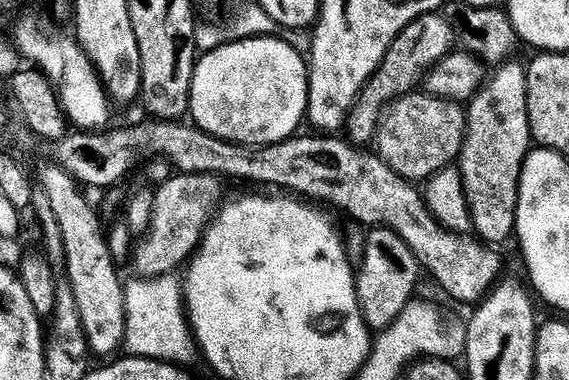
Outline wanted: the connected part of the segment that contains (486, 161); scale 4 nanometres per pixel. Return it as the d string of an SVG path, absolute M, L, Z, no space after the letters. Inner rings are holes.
M516 64L507 76L500 72L489 79L467 105L468 133L460 152L458 171L468 199L472 228L480 238L493 246L513 239L516 231L516 207L524 160L534 147L528 117L526 68Z

